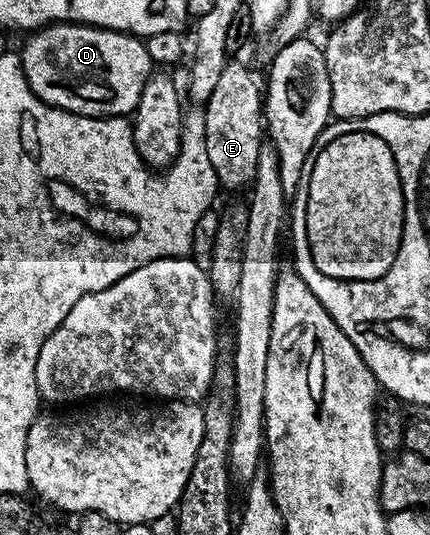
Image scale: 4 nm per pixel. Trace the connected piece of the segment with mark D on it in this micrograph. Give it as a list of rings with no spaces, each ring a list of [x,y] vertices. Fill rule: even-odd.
[[[53,22],[50,26],[41,26],[39,30],[33,30],[27,35],[24,42],[24,50],[19,51],[20,63],[24,69],[24,75],[28,81],[28,87],[41,98],[47,106],[56,106],[59,110],[65,110],[71,114],[81,114],[87,118],[119,118],[133,113],[142,96],[142,90],[146,88],[149,76],[154,72],[154,63],[150,60],[150,52],[147,45],[137,35],[124,34],[120,30],[104,30],[100,26],[86,26],[79,22]]]

